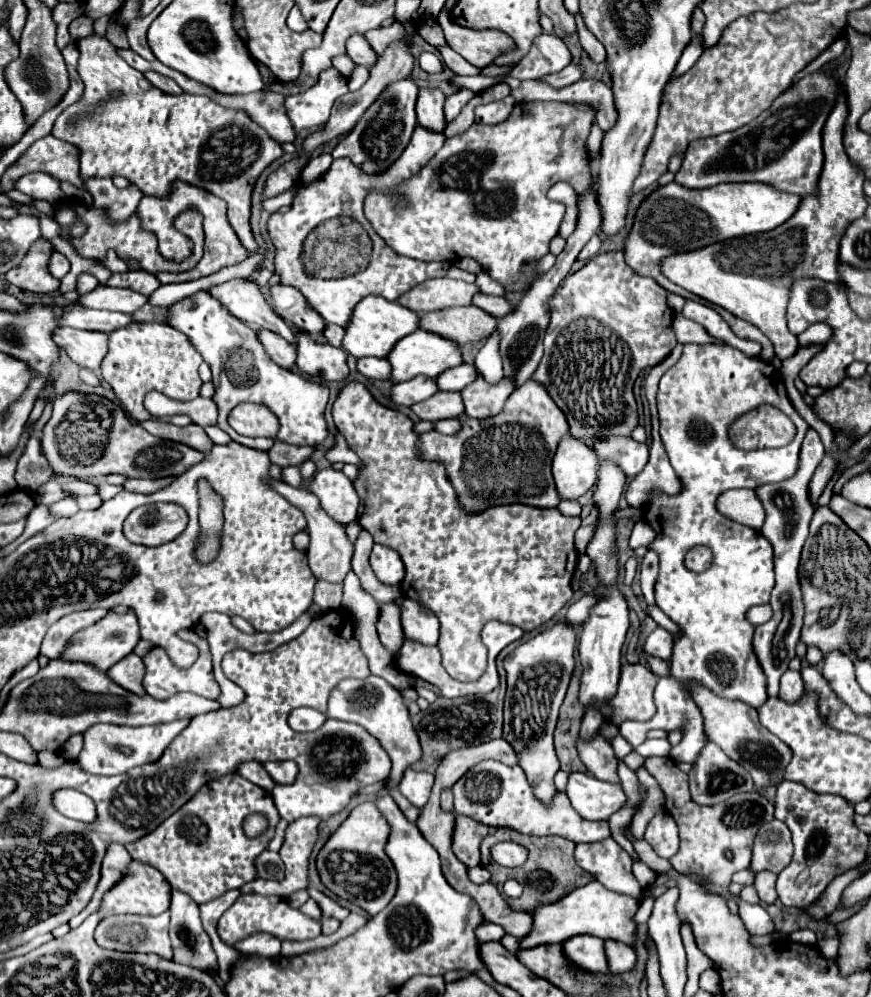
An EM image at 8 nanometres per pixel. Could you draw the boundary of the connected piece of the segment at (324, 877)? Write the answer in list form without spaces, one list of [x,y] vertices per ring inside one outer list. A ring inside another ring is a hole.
[[[365,801],[349,813],[349,817],[327,839],[327,843],[317,855],[317,873],[321,877],[321,883],[341,899],[359,905],[369,915],[377,915],[381,909],[385,909],[397,889],[397,875],[393,863],[383,851],[387,835],[389,825],[385,817],[379,813],[375,803]]]

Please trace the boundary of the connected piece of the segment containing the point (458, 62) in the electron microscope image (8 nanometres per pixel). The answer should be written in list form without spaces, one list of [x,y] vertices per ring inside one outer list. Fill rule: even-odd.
[[[443,45],[443,47],[437,47],[437,51],[441,53],[441,59],[445,63],[445,67],[449,67],[453,73],[457,75],[479,75],[481,69],[475,67],[475,65],[469,65],[467,61],[463,61],[449,45]]]

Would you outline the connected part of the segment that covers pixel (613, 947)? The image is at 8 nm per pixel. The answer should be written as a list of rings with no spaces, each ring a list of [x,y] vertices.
[[[615,939],[605,941],[605,955],[607,955],[611,973],[625,973],[625,971],[633,969],[633,965],[637,961],[635,951],[629,945],[615,941]]]

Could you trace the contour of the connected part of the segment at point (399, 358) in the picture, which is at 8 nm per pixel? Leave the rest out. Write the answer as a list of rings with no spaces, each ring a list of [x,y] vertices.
[[[413,331],[409,337],[403,337],[401,341],[397,341],[397,345],[391,349],[391,353],[387,355],[389,363],[391,363],[391,381],[399,383],[417,375],[425,375],[425,377],[437,377],[439,373],[461,365],[461,351],[455,343],[441,339],[439,335],[433,335],[429,331]]]

